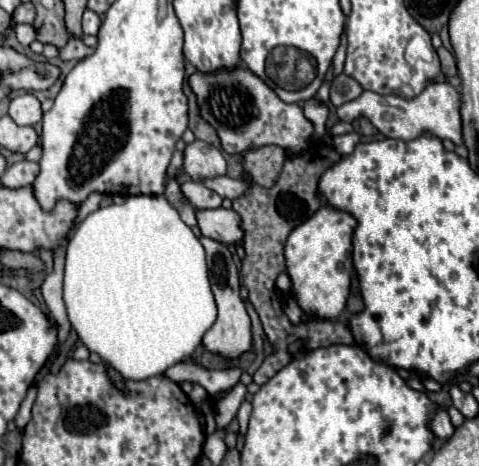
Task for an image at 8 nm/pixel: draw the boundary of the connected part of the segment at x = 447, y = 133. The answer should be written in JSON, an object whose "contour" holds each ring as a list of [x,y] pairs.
{"contour":[[[447,82],[429,84],[419,96],[405,100],[401,96],[389,94],[381,96],[365,90],[357,100],[351,100],[337,108],[337,116],[341,122],[351,122],[355,118],[367,118],[381,134],[387,138],[399,140],[415,140],[421,134],[429,132],[439,140],[451,140],[455,146],[461,144],[461,120],[459,120],[459,92]]]}

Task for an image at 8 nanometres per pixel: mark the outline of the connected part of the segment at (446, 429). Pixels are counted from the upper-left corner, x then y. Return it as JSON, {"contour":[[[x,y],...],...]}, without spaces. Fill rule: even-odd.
{"contour":[[[437,406],[435,414],[433,414],[433,416],[431,416],[431,420],[429,420],[429,430],[431,430],[437,438],[441,438],[441,440],[447,440],[447,438],[451,438],[451,436],[453,436],[455,428],[453,428],[453,424],[451,424],[449,414],[447,414],[447,410],[445,410],[445,408]]]}

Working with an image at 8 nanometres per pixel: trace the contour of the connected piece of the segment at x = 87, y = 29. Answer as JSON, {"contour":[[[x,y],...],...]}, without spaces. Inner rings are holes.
{"contour":[[[85,10],[83,14],[83,34],[97,34],[101,26],[101,18],[93,10]]]}

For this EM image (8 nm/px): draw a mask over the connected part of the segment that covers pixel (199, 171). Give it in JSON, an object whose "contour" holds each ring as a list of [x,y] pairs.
{"contour":[[[195,140],[193,144],[185,146],[185,162],[183,162],[185,174],[189,174],[193,180],[201,182],[207,178],[225,176],[227,162],[215,146]]]}

